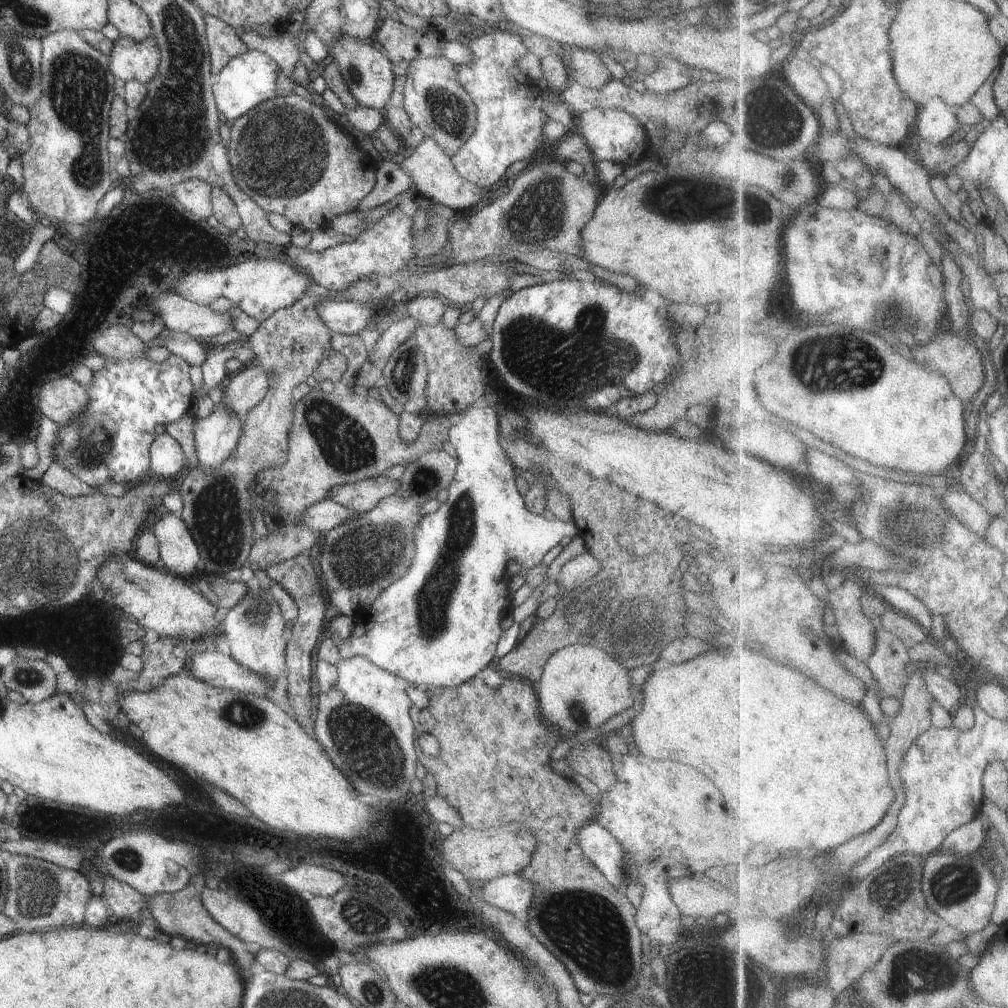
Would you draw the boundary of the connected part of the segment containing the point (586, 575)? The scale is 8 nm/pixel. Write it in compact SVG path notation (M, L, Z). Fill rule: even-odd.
M588 551L576 556L574 560L569 560L556 577L557 584L561 589L560 595L564 596L565 592L570 592L579 584L584 584L593 576L597 576L602 569L601 562L594 556L590 556Z

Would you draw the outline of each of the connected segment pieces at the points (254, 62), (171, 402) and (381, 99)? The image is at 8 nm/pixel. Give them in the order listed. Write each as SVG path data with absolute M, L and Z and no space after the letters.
M254 50L235 56L215 76L213 83L213 95L221 118L235 120L252 108L256 108L257 104L276 97L279 74L280 66L264 53Z
M170 354L164 362L155 362L152 359L117 361L105 359L102 370L94 371L92 384L88 386L88 404L86 408L76 414L68 424L59 426L58 442L54 448L54 460L62 464L68 472L91 487L102 486L108 482L118 482L126 487L134 485L150 476L150 447L156 436L158 424L170 424L182 418L186 412L193 411L195 407L192 395L191 366Z
M342 36L328 49L328 60L340 68L342 78L352 96L364 107L381 111L389 101L394 86L392 62L384 56L383 51L371 40L360 40L352 36Z

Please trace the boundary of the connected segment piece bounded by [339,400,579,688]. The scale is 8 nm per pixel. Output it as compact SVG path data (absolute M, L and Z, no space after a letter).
M486 400L459 411L449 430L449 441L456 449L458 462L448 499L438 510L425 514L414 532L414 556L406 576L393 580L372 604L356 613L352 636L341 640L339 656L342 659L365 656L376 666L416 687L457 687L475 677L496 657L496 644L502 628L500 621L512 608L508 590L511 577L506 565L509 560L520 562L531 569L564 538L579 534L575 522L546 519L532 514L516 486L518 470L506 456L500 444L498 412L492 400Z

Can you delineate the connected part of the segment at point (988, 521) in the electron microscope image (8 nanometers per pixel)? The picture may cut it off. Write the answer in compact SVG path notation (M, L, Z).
M946 489L942 500L948 508L974 532L985 535L994 524L994 516L984 504L978 502L967 490Z

